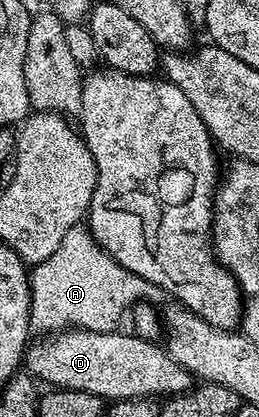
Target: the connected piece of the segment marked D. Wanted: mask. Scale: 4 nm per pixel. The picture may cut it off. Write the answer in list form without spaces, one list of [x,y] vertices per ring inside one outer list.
[[[64,328],[49,333],[41,342],[33,341],[26,351],[26,370],[41,383],[49,382],[49,387],[61,390],[81,390],[92,393],[105,400],[123,400],[125,398],[147,398],[164,400],[169,396],[189,393],[193,389],[192,374],[182,364],[178,364],[168,354],[163,345],[149,340],[139,333],[120,334],[121,332],[90,332],[79,328]]]

